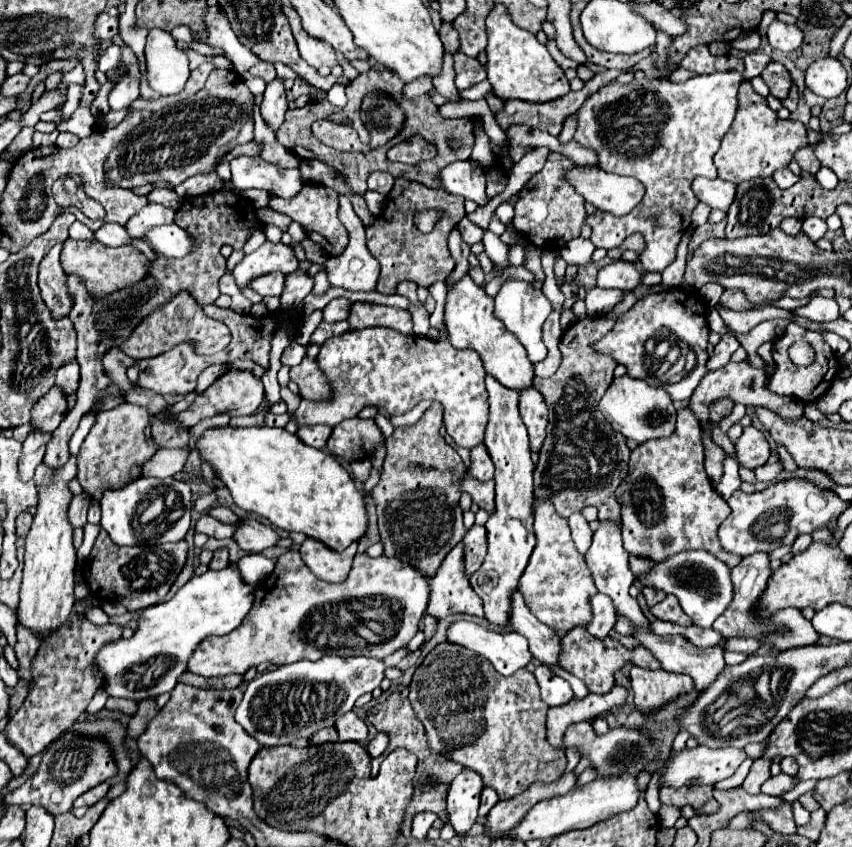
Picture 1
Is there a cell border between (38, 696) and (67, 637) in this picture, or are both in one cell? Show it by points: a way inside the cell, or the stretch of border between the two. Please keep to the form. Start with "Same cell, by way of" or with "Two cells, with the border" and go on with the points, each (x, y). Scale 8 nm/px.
Same cell, by way of (56, 695)

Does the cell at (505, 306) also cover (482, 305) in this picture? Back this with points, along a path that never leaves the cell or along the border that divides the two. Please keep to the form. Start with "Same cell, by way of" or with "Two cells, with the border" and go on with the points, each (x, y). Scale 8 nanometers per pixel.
Two cells, with the border (495, 298), (494, 316), (501, 320), (501, 323), (504, 323), (504, 326), (516, 336), (520, 344), (526, 349), (528, 358), (535, 365)

